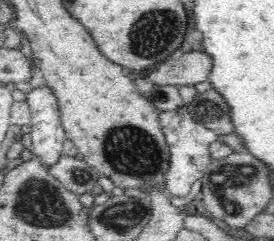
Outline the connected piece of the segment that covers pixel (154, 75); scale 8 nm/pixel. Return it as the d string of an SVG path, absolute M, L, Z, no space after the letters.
M203 47L179 50L150 72L148 79L155 84L195 85L209 80L213 58Z

